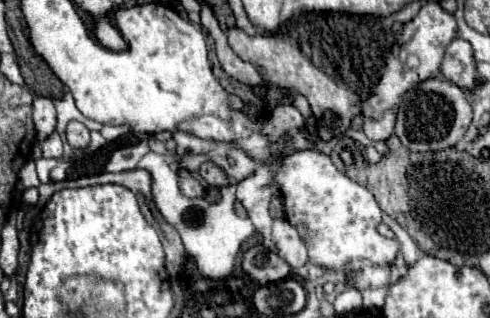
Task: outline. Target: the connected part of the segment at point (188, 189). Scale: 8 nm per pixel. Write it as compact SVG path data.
M180 171L178 175L180 175L180 187L182 187L184 195L188 195L188 197L202 197L204 195L202 185L188 171Z

